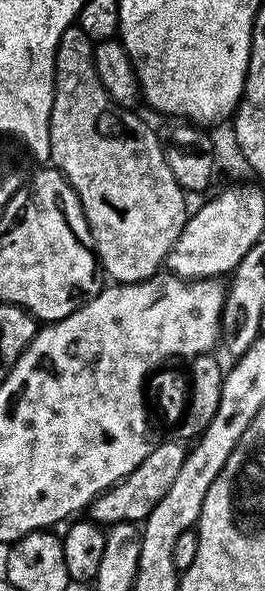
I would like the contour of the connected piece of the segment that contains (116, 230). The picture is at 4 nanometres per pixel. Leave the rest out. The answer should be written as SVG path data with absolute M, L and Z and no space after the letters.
M73 24L61 32L55 53L55 91L49 124L50 161L54 169L63 173L81 200L100 267L108 275L111 273L116 283L143 282L160 273L173 244L177 244L177 236L181 236L189 217L188 195L177 184L169 164L165 164L160 135L156 131L154 134L135 115L134 109L118 106L97 80L94 51L95 43L81 32L79 25Z

